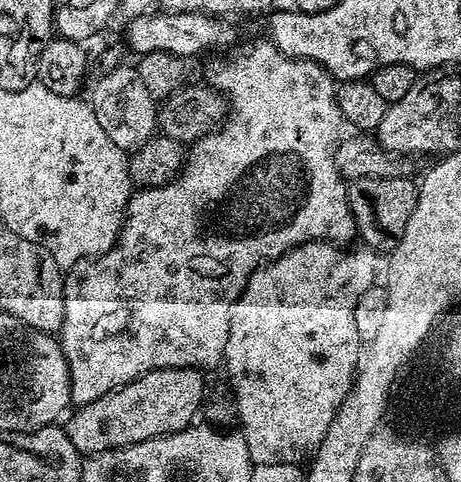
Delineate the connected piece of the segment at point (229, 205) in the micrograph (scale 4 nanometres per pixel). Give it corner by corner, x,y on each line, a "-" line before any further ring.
269,38
263,40
255,40
252,44
244,46
240,52
232,51
231,57
228,60
219,60
223,58
211,58
207,64
207,80
206,83
214,88
216,92
220,92
227,102
229,109
224,121
215,129
214,132
208,132
207,135
202,136
201,139
196,140
194,144
190,145
189,151
185,156
185,163
183,171
179,173
175,179
170,180
165,186
157,186
156,188
139,188
138,191
132,195
130,202
127,204
127,211
123,218
123,225
119,231
119,239
108,252
103,252
100,256
96,256
90,260
81,260
74,264
66,273
63,282
63,326
57,333
57,339
63,345
63,353
67,359
67,365
71,371
71,402
72,405
78,406
80,404
88,404
89,402
97,402
97,398
101,398
105,394
115,392
121,386
125,386
129,382
133,382
137,378
141,378
145,374
149,374
158,368
198,368
200,370
208,370
207,368
220,367
223,364
223,351
225,350
225,342
229,342
229,314
231,313
231,305
235,303
235,299
243,293
245,286
249,282
249,278
255,272
257,266
264,262
270,262
276,256
283,256
291,248
295,248
299,244
305,244
312,240
326,240
332,244
340,246
346,245
346,240
355,240
357,233
355,230
355,219
351,213
351,207
347,201
347,184
342,176
339,175
339,167
335,161
335,152
339,148
341,133
339,133
339,124
344,123
342,114
339,112
339,107
335,101
335,90
337,87
336,81
328,74
321,65
314,64
312,60
295,60
292,56
287,56
279,47
276,46

